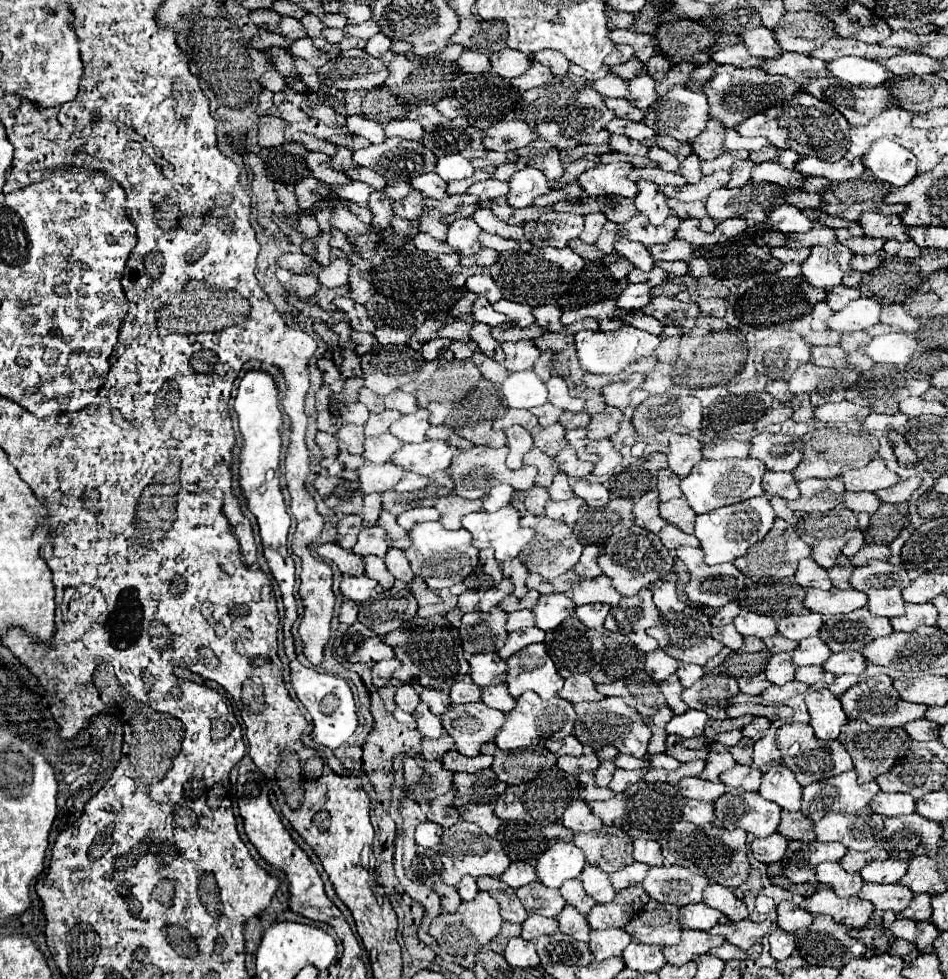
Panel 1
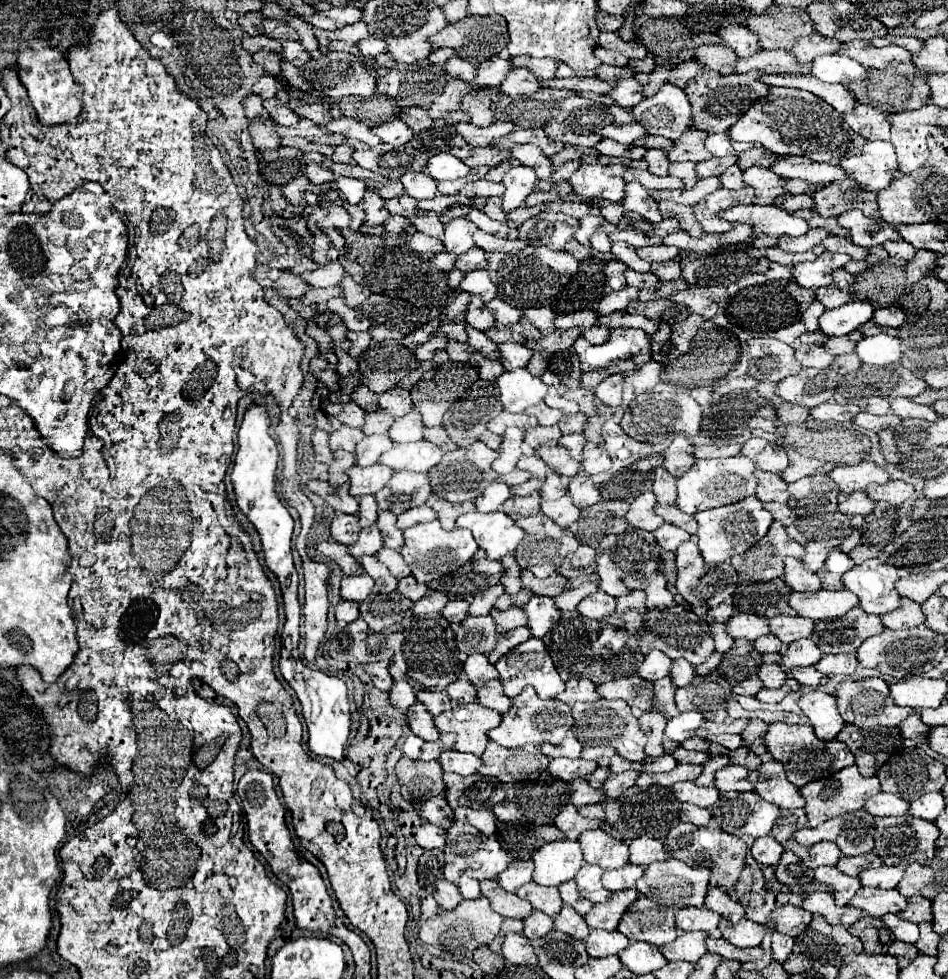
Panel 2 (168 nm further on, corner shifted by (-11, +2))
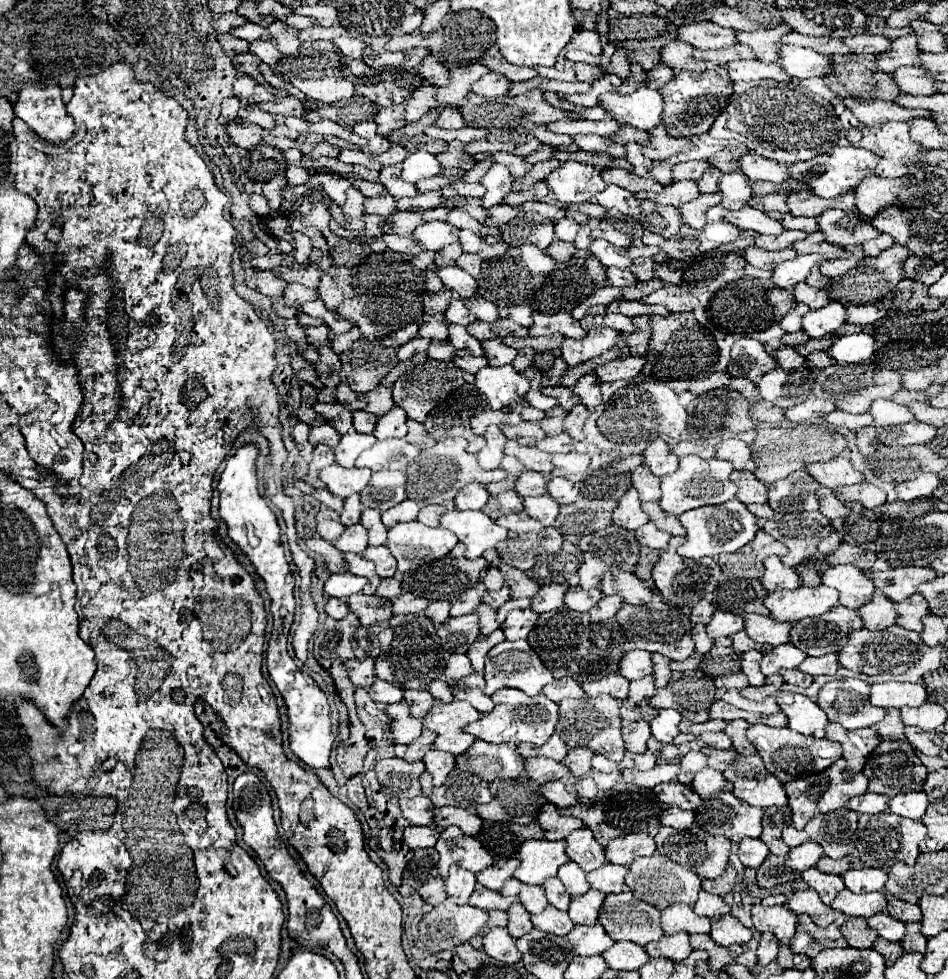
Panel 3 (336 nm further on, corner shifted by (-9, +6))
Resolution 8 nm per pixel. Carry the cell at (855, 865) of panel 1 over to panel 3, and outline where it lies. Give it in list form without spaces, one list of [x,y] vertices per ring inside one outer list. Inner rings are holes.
[[[822,856],[822,858],[818,860],[816,868],[822,870],[822,872],[828,872],[828,874],[838,874],[838,876],[842,876],[842,874],[850,868],[850,864],[848,864],[846,858],[842,858],[842,860],[832,860],[832,858]]]

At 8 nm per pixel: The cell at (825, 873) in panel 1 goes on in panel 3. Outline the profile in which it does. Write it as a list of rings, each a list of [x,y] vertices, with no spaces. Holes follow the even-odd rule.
[[[808,868],[806,872],[802,872],[800,876],[812,890],[818,892],[820,900],[824,904],[830,904],[834,900],[834,896],[844,888],[842,878],[836,874],[824,874],[818,868]]]

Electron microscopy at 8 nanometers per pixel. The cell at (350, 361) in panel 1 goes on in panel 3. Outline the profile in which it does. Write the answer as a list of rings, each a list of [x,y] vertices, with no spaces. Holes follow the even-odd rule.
[[[330,346],[318,348],[318,354],[320,354],[320,360],[314,364],[314,368],[316,368],[318,372],[338,372],[338,370],[340,370],[340,360],[338,360],[338,356],[330,350]]]

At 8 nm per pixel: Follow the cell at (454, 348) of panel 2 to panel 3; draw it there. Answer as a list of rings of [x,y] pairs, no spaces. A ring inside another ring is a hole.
[[[432,340],[426,354],[428,358],[434,358],[434,360],[450,360],[456,354],[456,350],[450,348],[448,340]]]

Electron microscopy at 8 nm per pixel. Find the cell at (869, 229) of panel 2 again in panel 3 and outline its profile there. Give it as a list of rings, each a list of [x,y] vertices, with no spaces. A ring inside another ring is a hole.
[[[826,210],[816,220],[818,220],[818,232],[822,232],[824,240],[834,246],[864,244],[878,236],[878,232],[870,228],[870,220],[858,216],[858,212]]]

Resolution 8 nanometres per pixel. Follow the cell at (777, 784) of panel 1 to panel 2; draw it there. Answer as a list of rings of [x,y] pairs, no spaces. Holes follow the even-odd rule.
[[[770,760],[766,764],[762,764],[758,770],[750,772],[748,776],[754,784],[754,792],[764,798],[766,802],[772,802],[780,808],[804,808],[806,800],[800,794],[800,788],[794,786],[792,782],[788,782],[786,772],[784,772],[784,764],[780,764],[778,760]]]

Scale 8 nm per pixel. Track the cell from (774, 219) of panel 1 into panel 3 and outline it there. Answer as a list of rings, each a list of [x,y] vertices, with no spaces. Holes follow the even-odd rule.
[[[714,206],[708,210],[706,214],[708,220],[726,220],[730,224],[734,224],[738,230],[752,230],[758,234],[782,234],[784,226],[778,220],[768,218],[764,212],[756,210],[756,208],[742,208],[742,210],[724,210],[722,206]]]

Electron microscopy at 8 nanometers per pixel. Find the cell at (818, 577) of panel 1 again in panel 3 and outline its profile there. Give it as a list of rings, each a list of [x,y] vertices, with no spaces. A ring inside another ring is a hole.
[[[768,556],[764,558],[764,574],[760,578],[762,586],[768,590],[768,592],[774,592],[774,590],[794,590],[800,586],[800,580],[798,580],[798,574],[792,570],[792,568],[786,568],[784,564],[780,564],[780,558],[778,556]]]

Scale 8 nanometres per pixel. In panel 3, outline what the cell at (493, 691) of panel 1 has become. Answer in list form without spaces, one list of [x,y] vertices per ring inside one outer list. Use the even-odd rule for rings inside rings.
[[[468,674],[464,678],[460,678],[454,686],[452,686],[452,696],[454,700],[464,700],[470,702],[472,708],[478,708],[480,714],[490,712],[490,708],[494,708],[492,698],[488,698],[484,694],[484,676],[482,674]]]

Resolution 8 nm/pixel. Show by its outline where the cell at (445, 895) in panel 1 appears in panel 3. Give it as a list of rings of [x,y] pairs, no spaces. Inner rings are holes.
[[[430,876],[426,882],[422,882],[418,888],[420,896],[424,898],[424,902],[436,906],[446,898],[446,890],[444,890],[444,882],[440,876]]]

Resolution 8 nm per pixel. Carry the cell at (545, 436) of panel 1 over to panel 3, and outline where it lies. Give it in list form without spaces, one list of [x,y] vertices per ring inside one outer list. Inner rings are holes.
[[[520,422],[518,426],[504,426],[502,434],[510,440],[516,440],[522,446],[534,446],[538,440],[546,436],[540,430],[540,424],[530,424],[530,422]]]

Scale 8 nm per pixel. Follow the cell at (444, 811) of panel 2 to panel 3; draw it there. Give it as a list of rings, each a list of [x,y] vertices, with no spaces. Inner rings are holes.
[[[418,796],[418,798],[410,798],[410,800],[400,800],[398,806],[402,810],[402,816],[410,824],[418,824],[418,826],[428,824],[430,826],[434,806],[430,806],[430,800],[426,800],[426,796]]]

